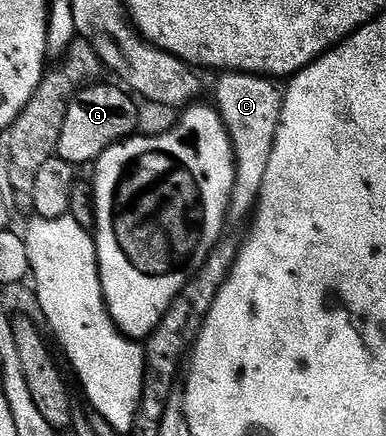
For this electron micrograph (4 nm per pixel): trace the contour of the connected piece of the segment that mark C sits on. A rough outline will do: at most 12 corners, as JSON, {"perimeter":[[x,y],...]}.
{"perimeter":[[225,70],[215,107],[235,162],[228,219],[263,190],[285,94],[276,79]]}

